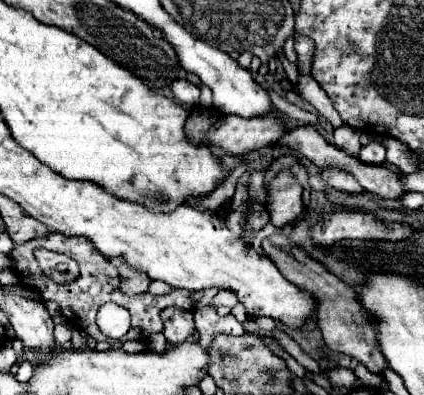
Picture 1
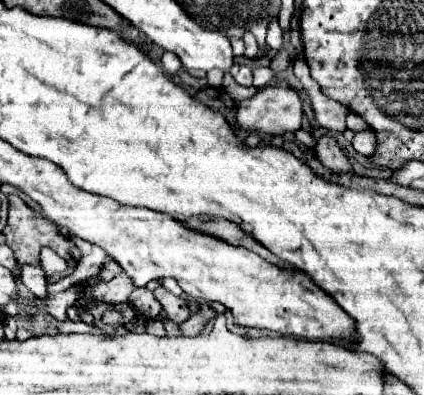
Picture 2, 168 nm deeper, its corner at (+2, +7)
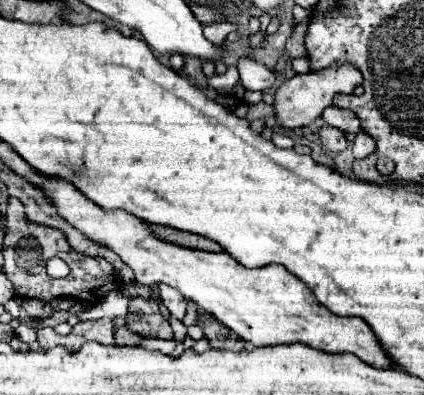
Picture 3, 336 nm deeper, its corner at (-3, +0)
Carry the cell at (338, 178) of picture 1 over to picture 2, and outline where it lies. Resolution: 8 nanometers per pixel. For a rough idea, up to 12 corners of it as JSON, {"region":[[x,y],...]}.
{"region":[[333,137],[315,145],[317,159],[333,173],[353,173],[349,157]]}

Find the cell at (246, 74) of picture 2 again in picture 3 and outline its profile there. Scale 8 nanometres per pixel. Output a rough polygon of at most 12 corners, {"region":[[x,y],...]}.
{"region":[[236,66],[226,74],[214,74],[208,84],[218,92],[230,94],[240,76]]}

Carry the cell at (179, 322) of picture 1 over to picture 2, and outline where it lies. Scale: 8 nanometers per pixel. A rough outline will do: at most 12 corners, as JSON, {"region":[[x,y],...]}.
{"region":[[165,287],[153,291],[169,321],[181,325],[191,315],[185,299]]}

